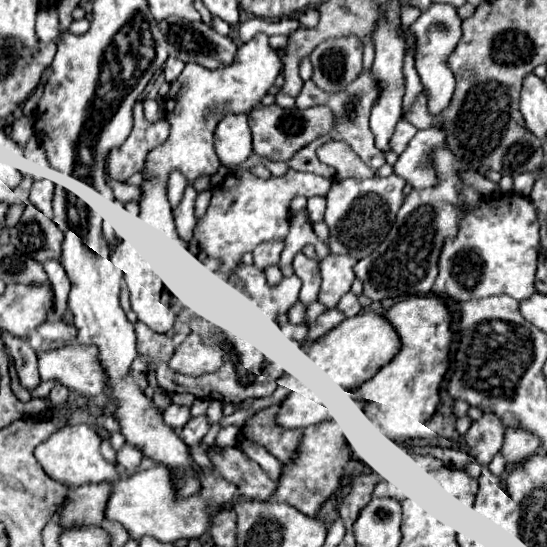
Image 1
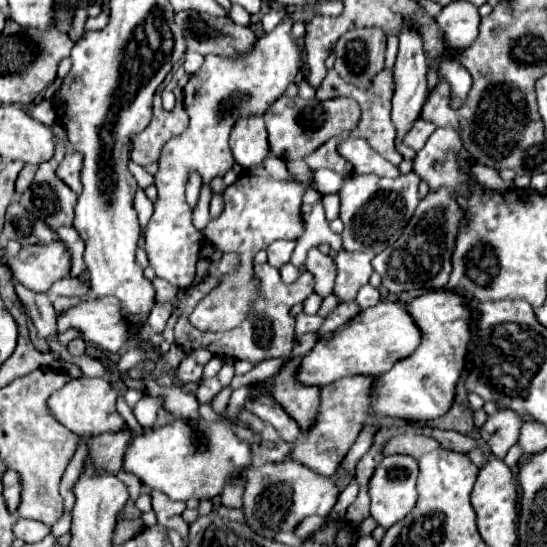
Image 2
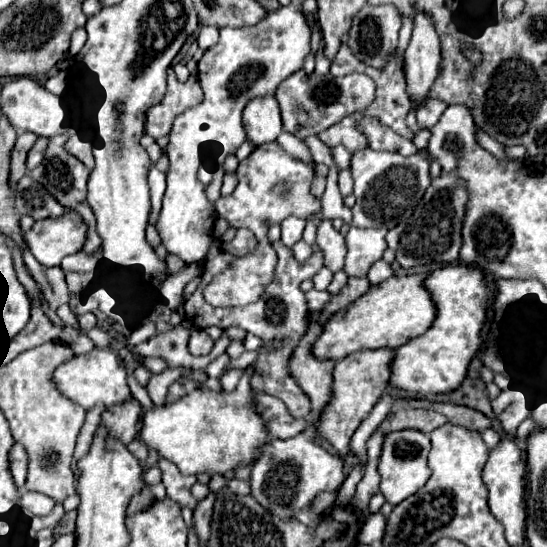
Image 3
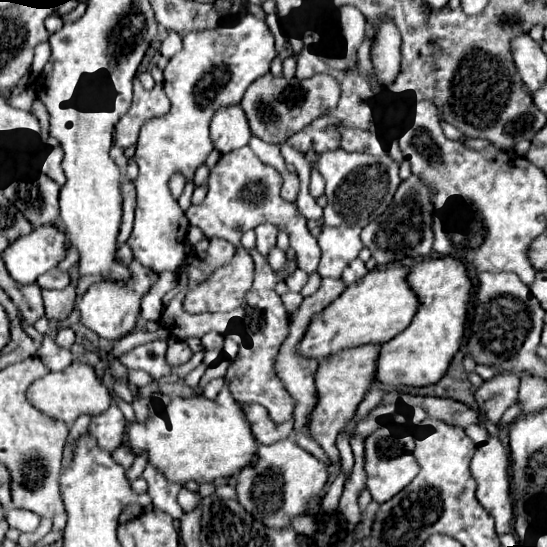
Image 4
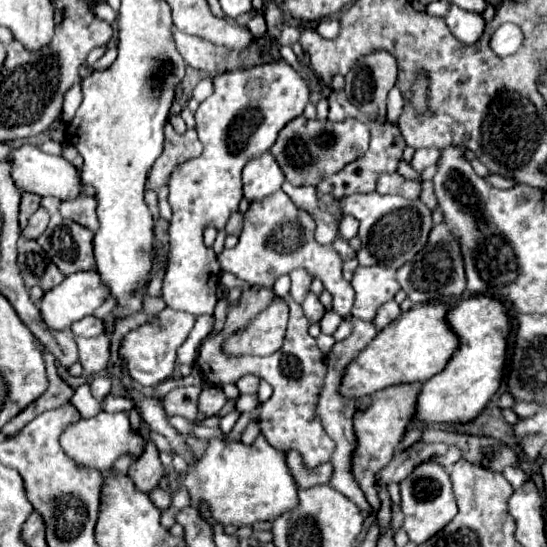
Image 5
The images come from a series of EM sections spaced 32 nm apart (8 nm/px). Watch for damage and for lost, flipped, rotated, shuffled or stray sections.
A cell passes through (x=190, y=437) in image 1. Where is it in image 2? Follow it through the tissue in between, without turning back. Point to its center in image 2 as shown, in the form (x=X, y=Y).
(x=207, y=391)

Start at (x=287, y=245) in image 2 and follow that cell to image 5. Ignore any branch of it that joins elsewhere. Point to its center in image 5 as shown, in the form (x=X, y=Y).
(x=301, y=282)

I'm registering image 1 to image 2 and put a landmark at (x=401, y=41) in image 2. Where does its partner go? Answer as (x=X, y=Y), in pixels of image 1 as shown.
(x=377, y=50)

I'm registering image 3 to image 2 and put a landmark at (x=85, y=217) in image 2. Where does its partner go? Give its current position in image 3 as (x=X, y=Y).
(x=98, y=191)

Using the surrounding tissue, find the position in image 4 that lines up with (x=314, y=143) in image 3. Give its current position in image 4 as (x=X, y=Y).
(x=283, y=146)

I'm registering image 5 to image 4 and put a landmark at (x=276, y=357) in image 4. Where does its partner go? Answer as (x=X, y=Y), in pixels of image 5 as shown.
(x=312, y=400)

